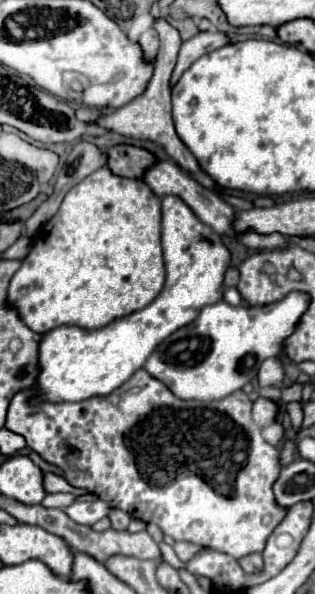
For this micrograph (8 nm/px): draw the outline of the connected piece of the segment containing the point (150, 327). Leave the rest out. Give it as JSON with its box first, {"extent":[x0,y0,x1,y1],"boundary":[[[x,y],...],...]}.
{"extent":[37,196,231,402],"boundary":[[[165,196],[161,242],[167,280],[159,296],[145,308],[117,318],[107,326],[85,330],[79,326],[59,326],[47,332],[39,346],[41,374],[37,380],[37,400],[81,402],[91,396],[109,396],[135,370],[143,368],[149,354],[175,330],[197,318],[203,306],[223,300],[223,276],[231,264],[231,252],[221,236],[205,226],[177,196]]]}

